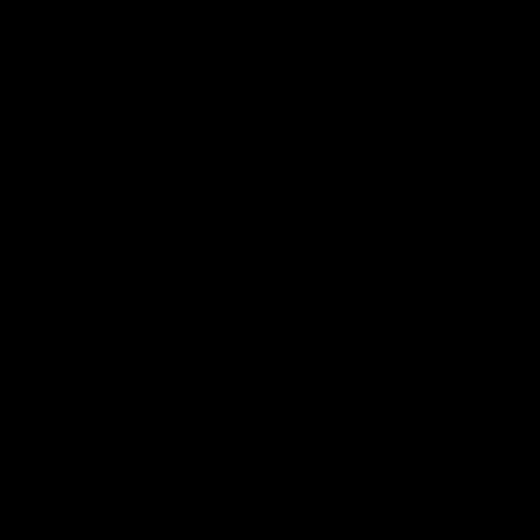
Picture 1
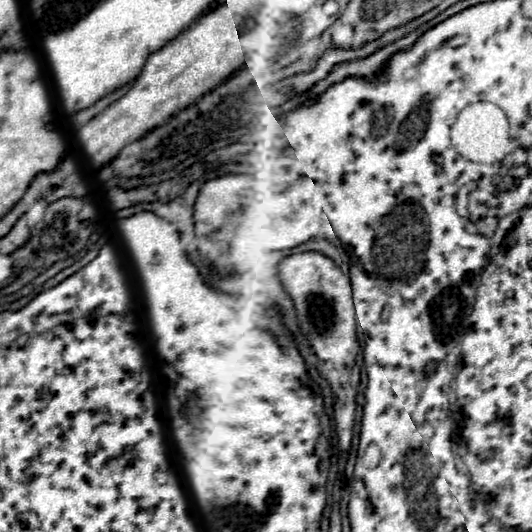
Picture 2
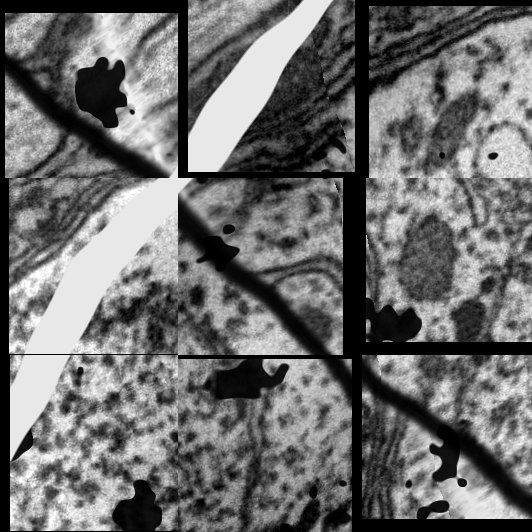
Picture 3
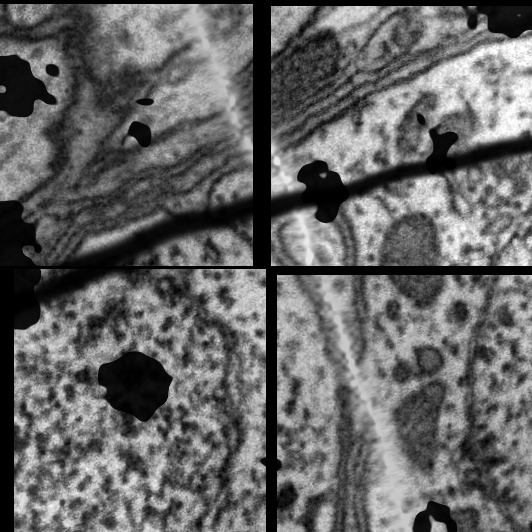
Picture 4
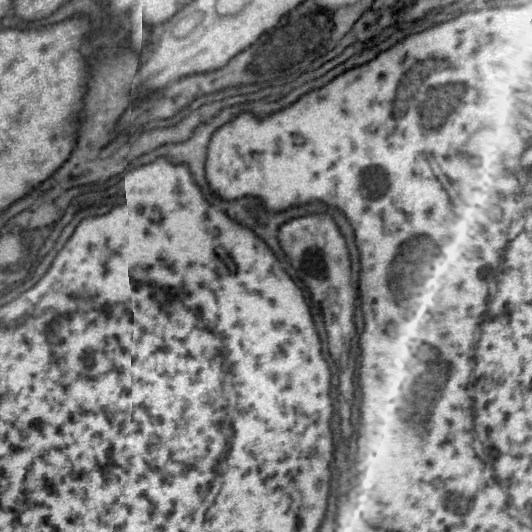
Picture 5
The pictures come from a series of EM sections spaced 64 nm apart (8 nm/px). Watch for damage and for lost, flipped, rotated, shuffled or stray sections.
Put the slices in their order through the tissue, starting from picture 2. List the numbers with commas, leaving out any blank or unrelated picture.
2, 3, 4, 5

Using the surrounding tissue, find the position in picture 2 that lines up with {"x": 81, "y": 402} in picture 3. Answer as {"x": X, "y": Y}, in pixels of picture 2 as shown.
{"x": 64, "y": 392}

